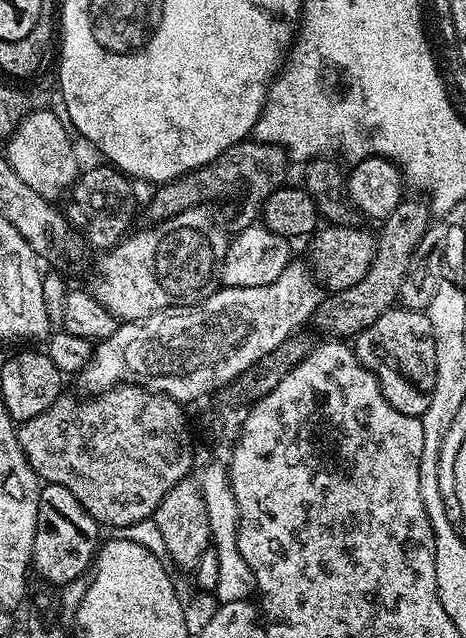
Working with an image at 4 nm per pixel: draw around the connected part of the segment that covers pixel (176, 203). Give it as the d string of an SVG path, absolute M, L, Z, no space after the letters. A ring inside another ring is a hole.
M246 140L235 144L231 148L227 148L227 152L223 152L215 160L211 160L211 164L207 164L198 170L192 170L190 174L186 174L184 178L177 178L173 182L167 182L156 187L157 190L153 194L153 199L149 202L149 218L150 223L156 224L165 221L166 218L175 216L184 210L190 210L196 206L205 206L213 202L216 198L229 198L233 194L233 189L245 181L245 199L242 202L233 202L225 210L225 222L230 226L230 231L236 232L254 225L260 219L261 209L267 200L267 196L271 196L271 192L275 192L280 186L286 185L285 169L291 166L291 159L286 154L285 149L276 146L270 142L259 142L256 140Z

